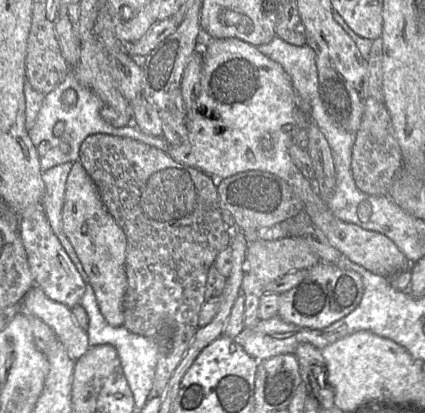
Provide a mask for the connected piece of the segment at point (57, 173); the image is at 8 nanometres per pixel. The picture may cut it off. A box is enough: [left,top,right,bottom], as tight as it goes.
[41,162,90,284]

